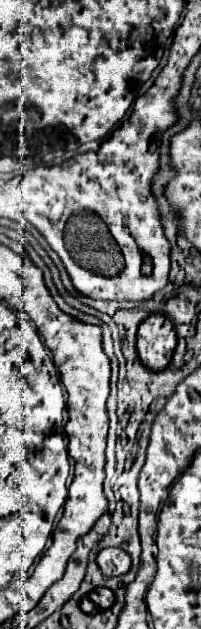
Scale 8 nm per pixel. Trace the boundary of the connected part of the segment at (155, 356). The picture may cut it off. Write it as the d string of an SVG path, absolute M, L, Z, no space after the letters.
M150 315L138 329L138 355L146 369L162 371L170 365L176 347L176 331L164 315Z

